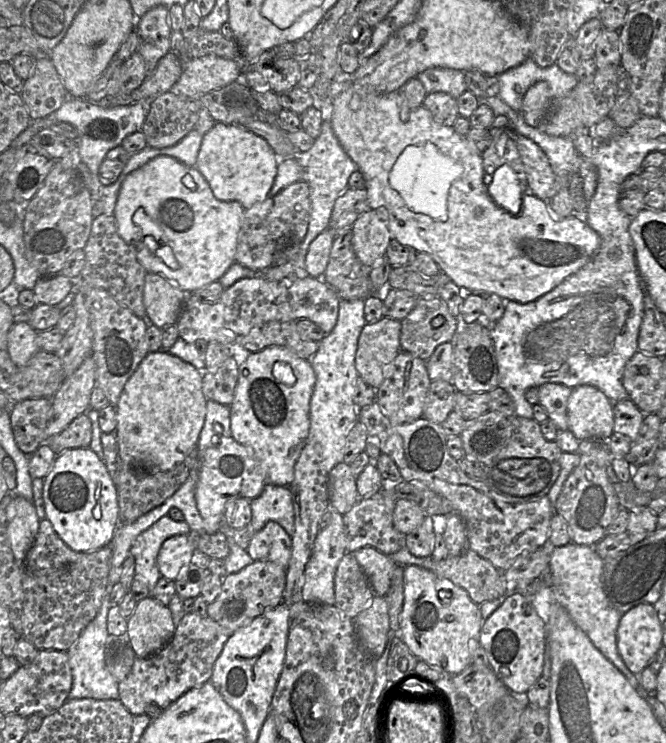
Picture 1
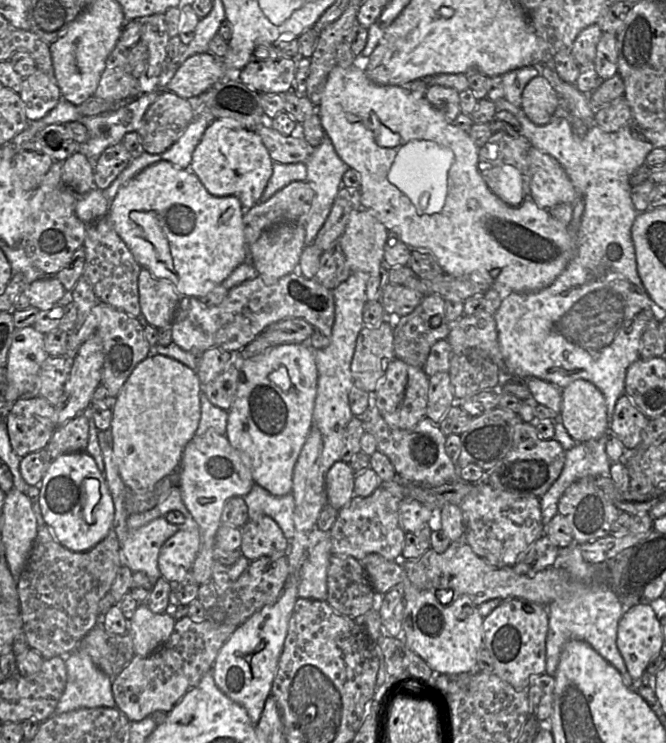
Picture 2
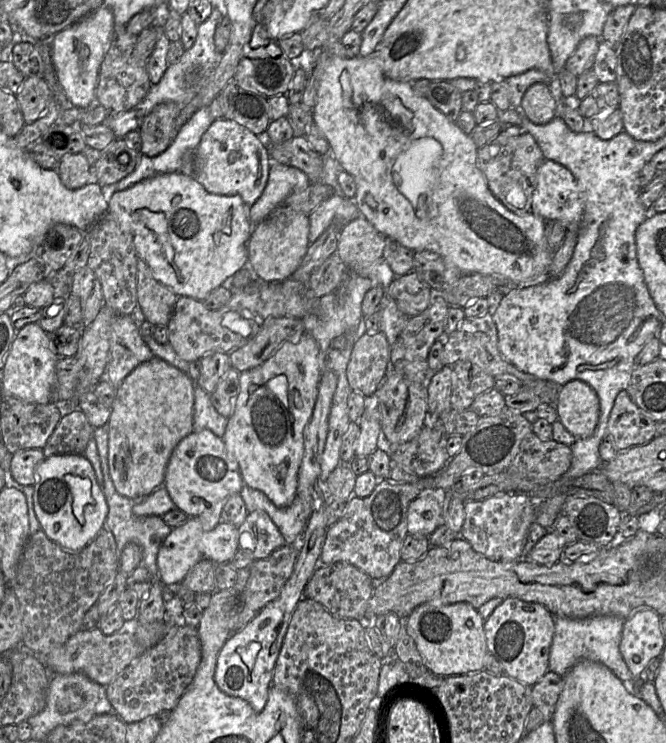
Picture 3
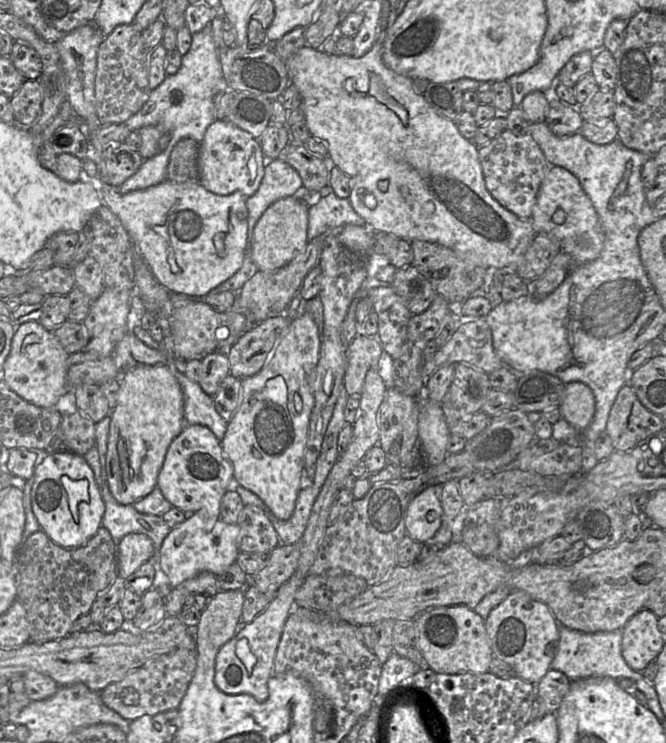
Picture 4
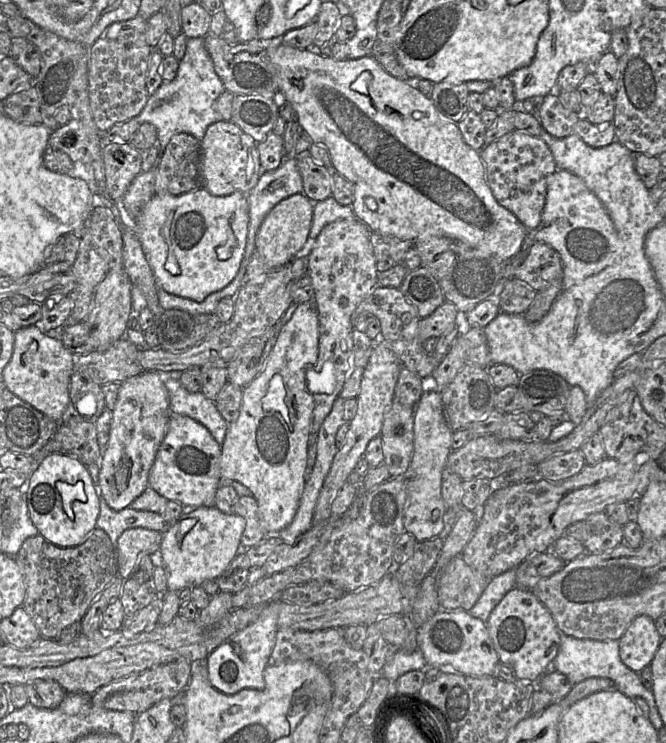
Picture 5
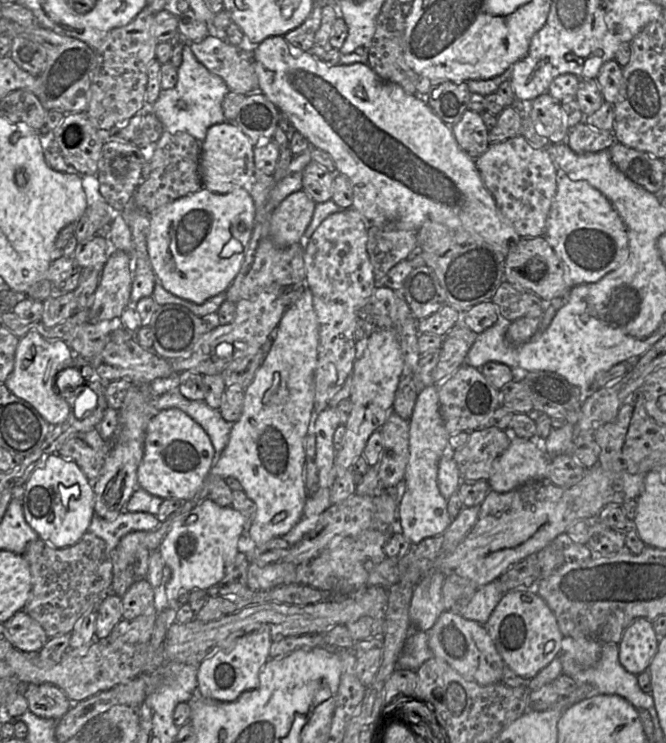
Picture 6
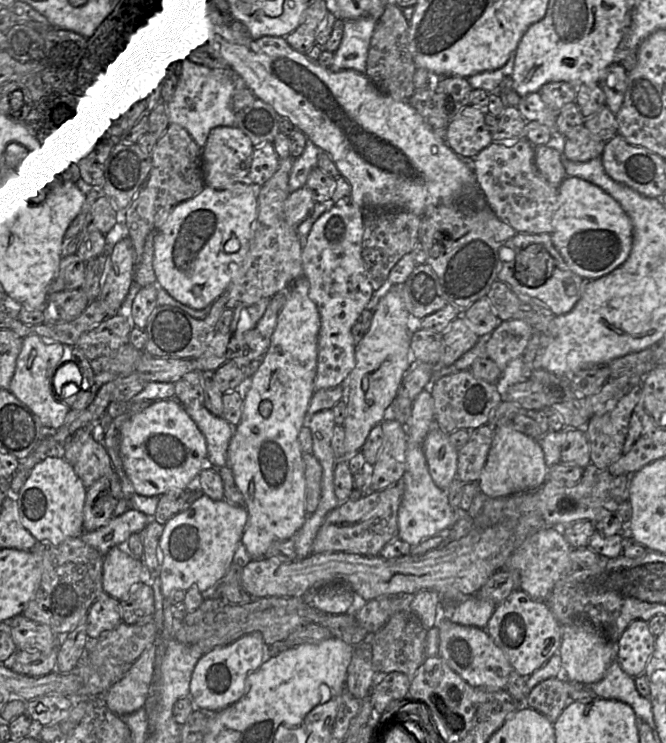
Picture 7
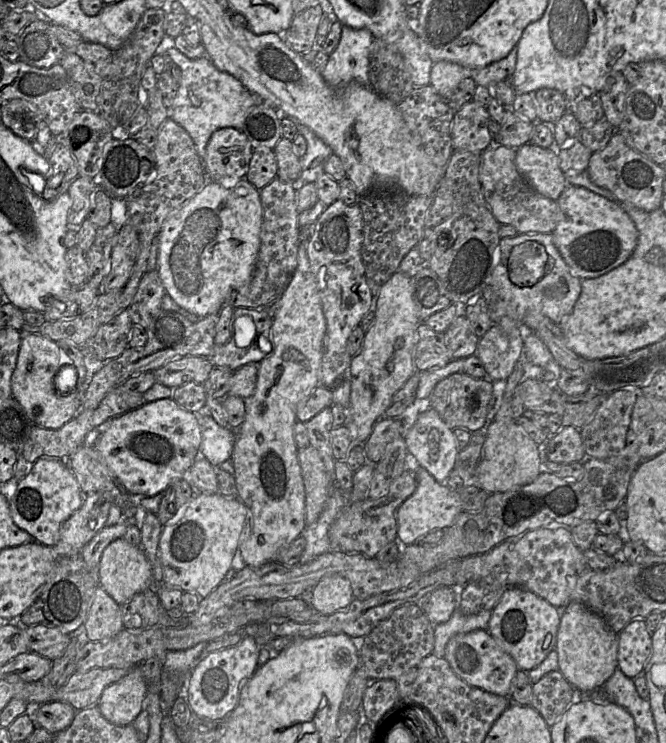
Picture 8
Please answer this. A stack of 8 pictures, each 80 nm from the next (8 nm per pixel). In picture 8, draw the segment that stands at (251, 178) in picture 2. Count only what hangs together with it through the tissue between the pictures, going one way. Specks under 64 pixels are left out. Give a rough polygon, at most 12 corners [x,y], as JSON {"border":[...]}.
{"border":[[218,129],[206,147],[207,181],[245,179],[253,148]]}

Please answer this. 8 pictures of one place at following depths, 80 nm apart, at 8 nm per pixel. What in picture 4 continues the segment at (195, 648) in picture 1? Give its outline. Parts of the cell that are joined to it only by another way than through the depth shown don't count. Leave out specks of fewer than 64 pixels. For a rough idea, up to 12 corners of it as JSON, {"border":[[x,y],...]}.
{"border":[[179,648],[101,692],[128,721],[177,709],[197,667]]}

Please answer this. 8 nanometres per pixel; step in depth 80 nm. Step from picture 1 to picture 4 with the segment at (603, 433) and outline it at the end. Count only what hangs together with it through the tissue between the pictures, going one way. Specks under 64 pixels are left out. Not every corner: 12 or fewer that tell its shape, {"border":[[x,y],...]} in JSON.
{"border":[[567,383],[559,411],[579,433],[595,413],[591,388]]}

